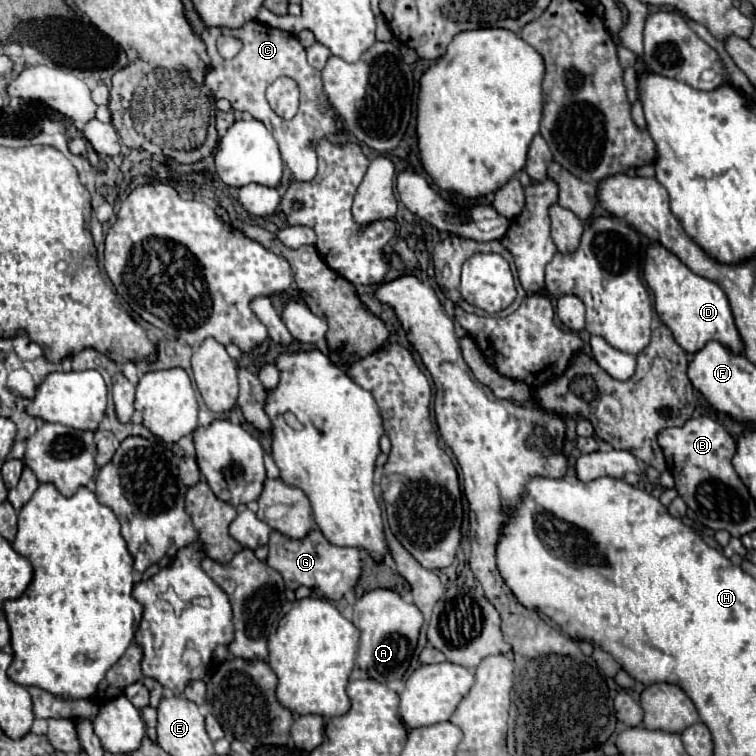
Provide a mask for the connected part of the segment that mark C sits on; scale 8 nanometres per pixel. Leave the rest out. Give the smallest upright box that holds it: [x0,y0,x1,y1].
[201,21,335,181]

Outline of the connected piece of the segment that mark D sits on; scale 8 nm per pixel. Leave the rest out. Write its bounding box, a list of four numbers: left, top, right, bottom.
[643,243,743,353]

